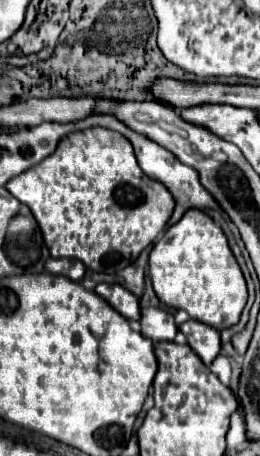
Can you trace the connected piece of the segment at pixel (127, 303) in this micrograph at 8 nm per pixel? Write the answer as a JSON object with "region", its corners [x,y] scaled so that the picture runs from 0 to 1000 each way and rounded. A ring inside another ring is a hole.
{"region":[[[373,623],[365,640],[404,654],[473,697],[488,702],[535,702],[542,697],[542,671],[519,645],[481,636],[458,623]]]}

